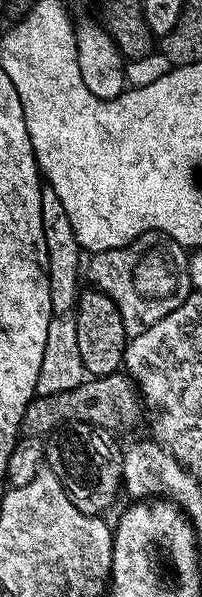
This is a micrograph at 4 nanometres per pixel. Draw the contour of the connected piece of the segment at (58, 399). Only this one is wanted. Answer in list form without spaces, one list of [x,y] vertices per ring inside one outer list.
[[[124,371],[110,376],[87,378],[75,390],[63,390],[63,394],[36,395],[27,406],[21,419],[25,436],[48,437],[49,433],[64,424],[94,424],[110,434],[117,434],[120,428],[133,428],[143,420],[143,405],[137,395],[137,386]]]

